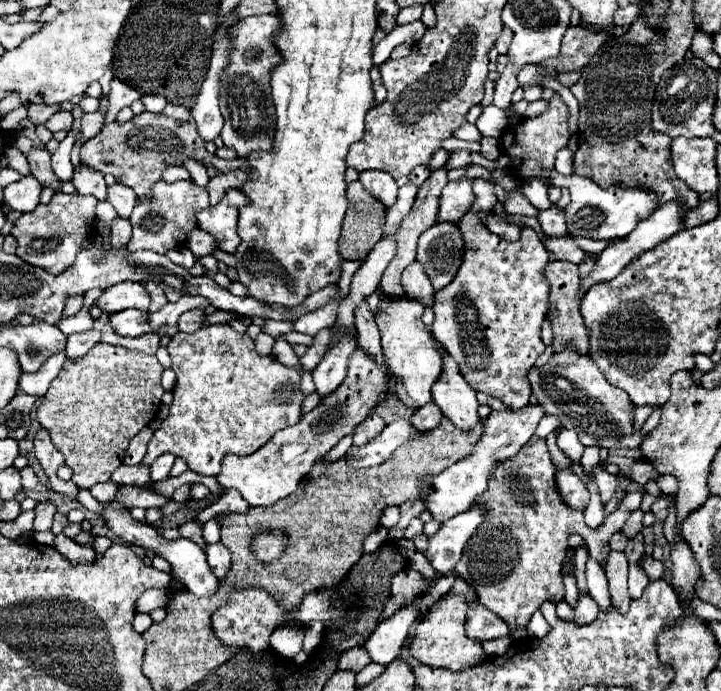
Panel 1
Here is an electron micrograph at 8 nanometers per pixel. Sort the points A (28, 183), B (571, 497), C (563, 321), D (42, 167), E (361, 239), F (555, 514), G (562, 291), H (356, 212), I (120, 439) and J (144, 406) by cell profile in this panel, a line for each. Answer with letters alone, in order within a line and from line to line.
A
B
C G
D
E H
F
I J

